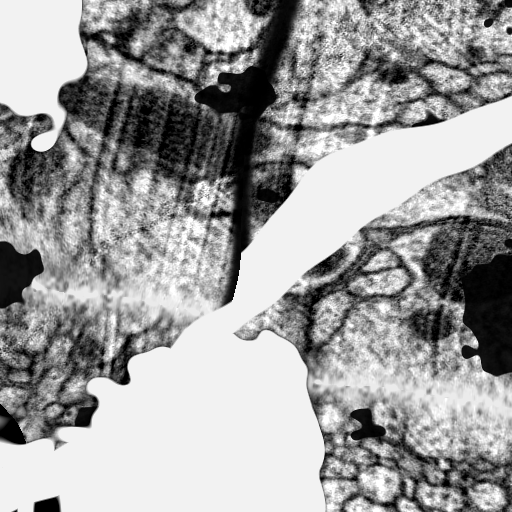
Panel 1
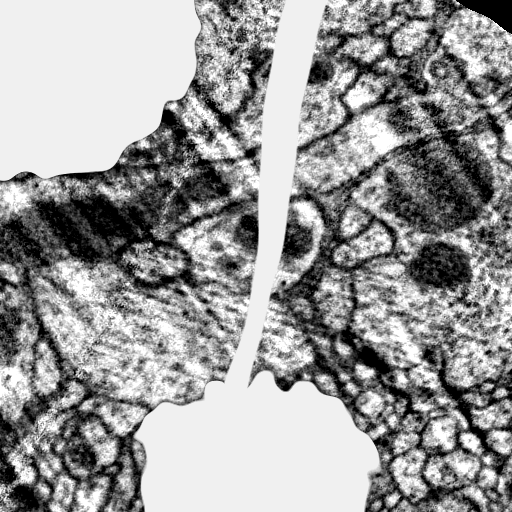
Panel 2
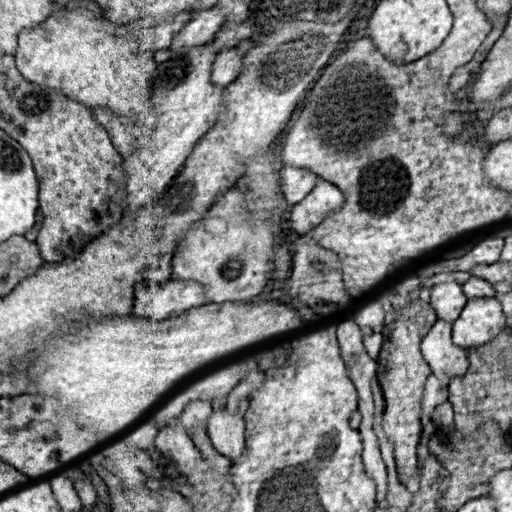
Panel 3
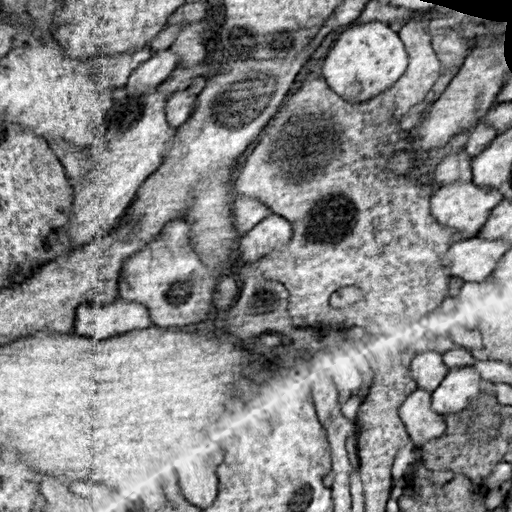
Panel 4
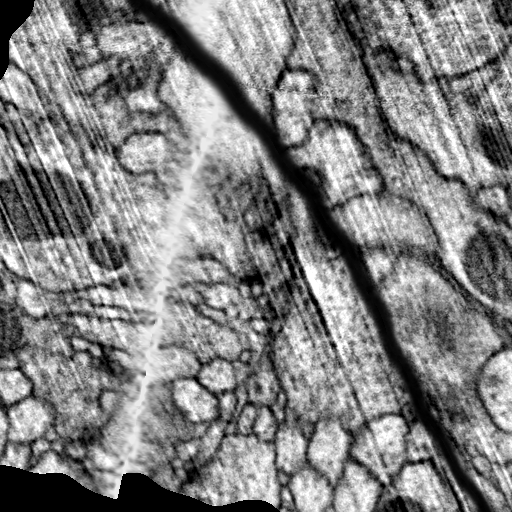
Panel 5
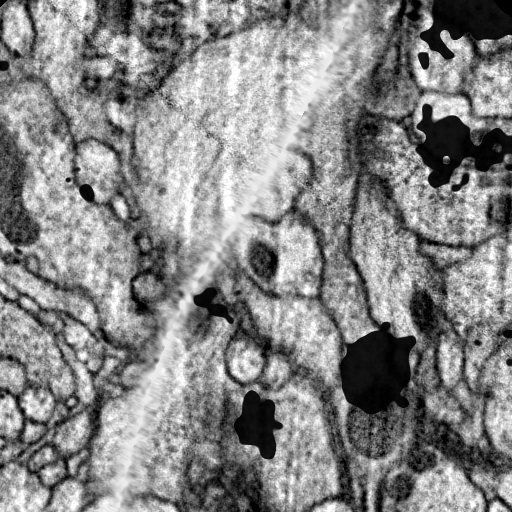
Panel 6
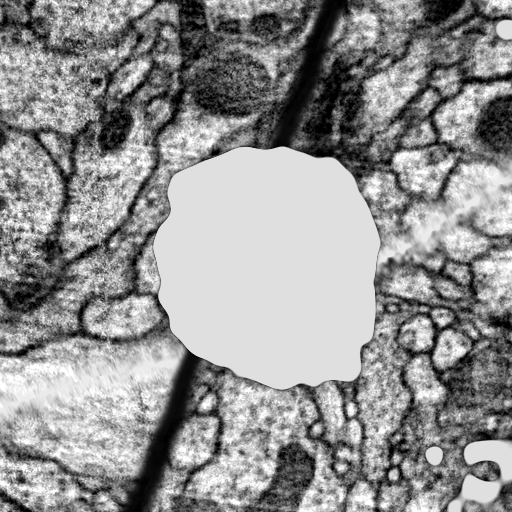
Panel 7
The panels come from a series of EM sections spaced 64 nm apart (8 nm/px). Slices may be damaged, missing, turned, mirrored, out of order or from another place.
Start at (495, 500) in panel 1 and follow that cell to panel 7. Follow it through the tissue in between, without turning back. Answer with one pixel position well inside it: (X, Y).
(459, 244)

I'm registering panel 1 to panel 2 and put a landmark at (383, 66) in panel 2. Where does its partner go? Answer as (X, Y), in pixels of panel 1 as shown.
(452, 97)

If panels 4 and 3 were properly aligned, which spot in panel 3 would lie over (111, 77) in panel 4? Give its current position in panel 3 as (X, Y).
(152, 39)

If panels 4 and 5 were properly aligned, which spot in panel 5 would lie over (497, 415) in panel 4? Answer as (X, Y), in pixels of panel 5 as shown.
(164, 438)

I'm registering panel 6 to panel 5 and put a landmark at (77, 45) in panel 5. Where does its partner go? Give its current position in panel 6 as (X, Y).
(90, 33)

